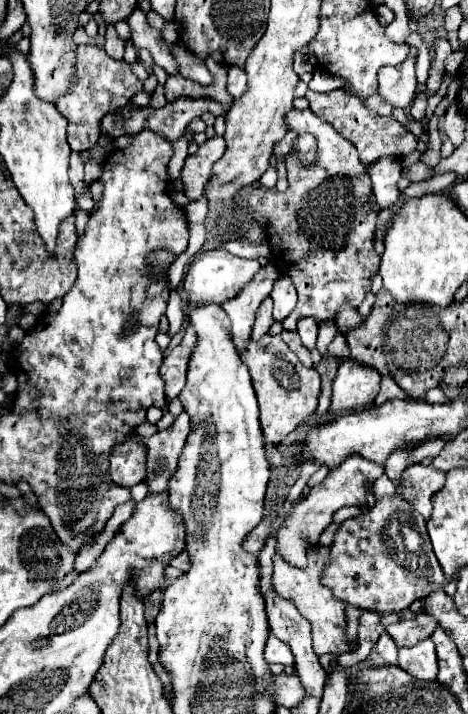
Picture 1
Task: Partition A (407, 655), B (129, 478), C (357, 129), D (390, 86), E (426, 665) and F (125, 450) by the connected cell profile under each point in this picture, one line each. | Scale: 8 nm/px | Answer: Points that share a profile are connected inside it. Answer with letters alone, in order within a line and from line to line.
A E
B F
C
D

